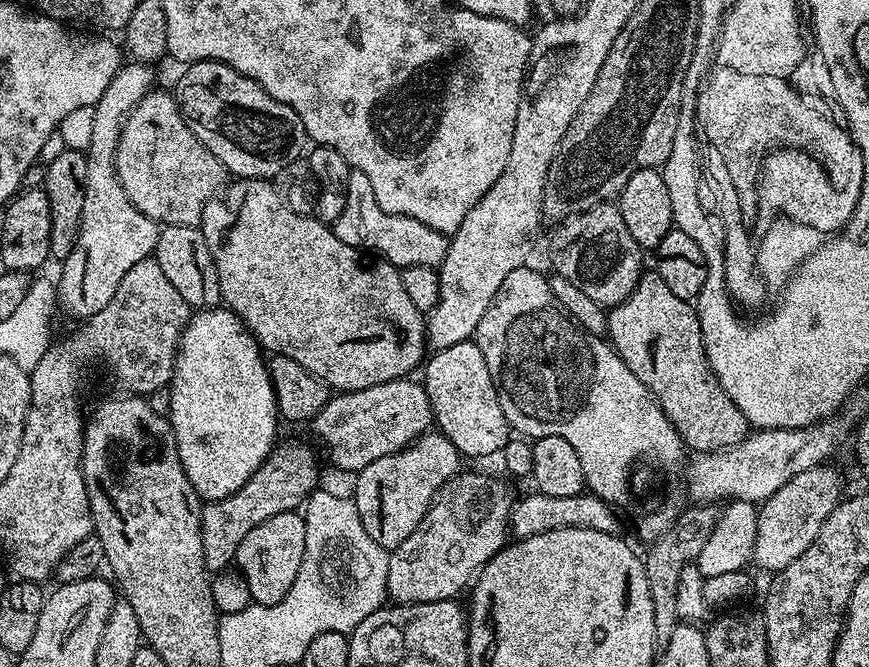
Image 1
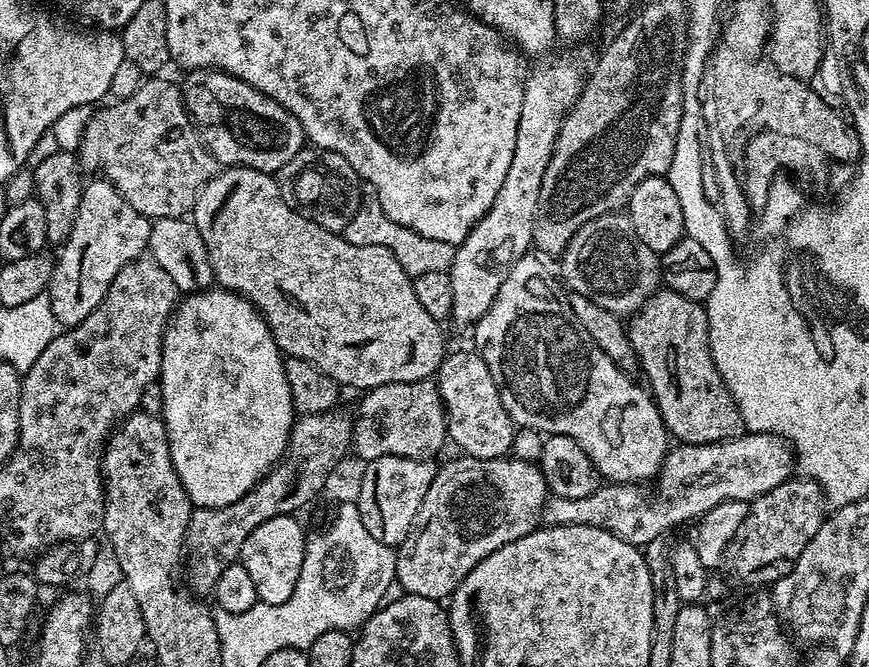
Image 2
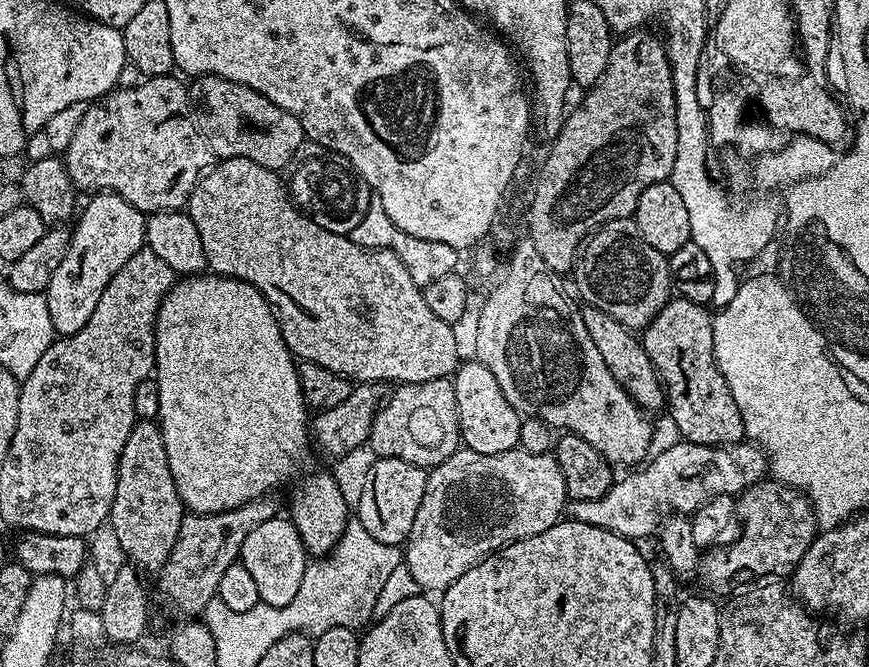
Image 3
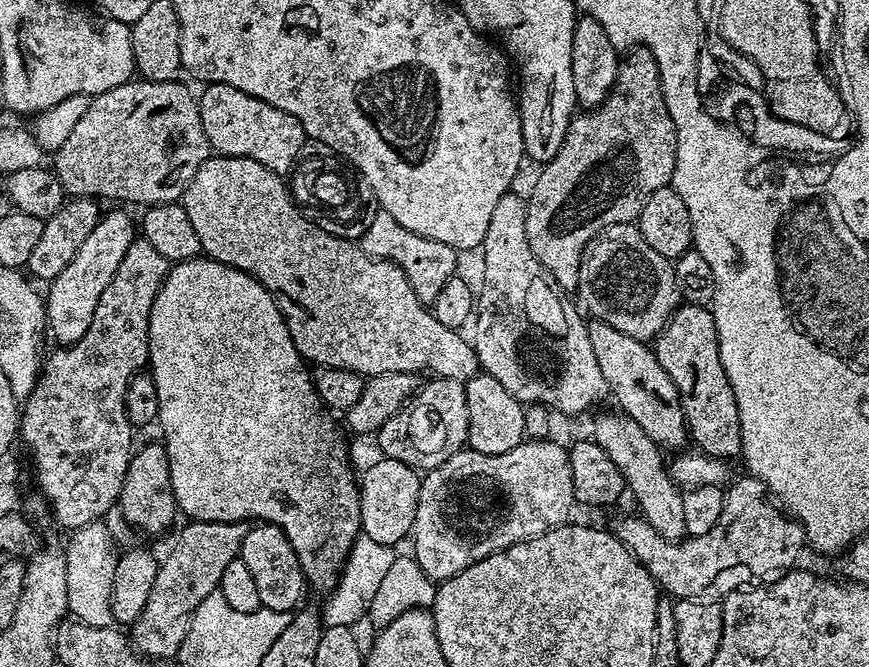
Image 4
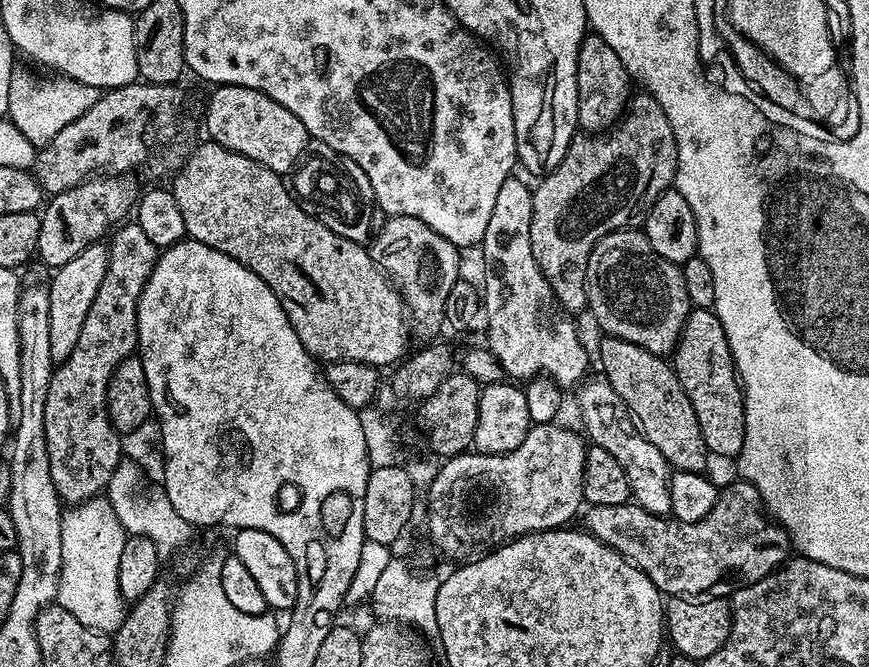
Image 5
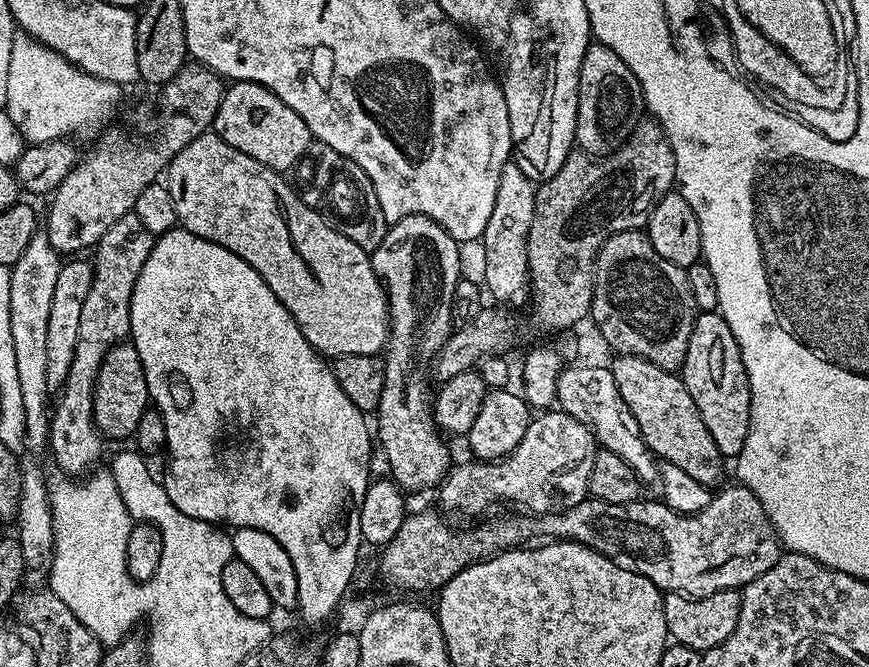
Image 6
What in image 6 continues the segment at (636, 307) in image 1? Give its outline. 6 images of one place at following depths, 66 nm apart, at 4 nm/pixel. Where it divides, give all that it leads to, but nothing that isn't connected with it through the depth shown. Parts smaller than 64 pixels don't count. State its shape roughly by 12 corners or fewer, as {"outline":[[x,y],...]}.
{"outline":[[719,311],[700,312],[682,379],[720,455],[739,456],[752,395]]}

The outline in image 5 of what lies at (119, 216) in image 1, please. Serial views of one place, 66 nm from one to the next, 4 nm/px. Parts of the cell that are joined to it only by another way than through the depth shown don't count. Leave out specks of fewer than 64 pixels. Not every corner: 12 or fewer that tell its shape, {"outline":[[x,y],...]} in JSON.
{"outline":[[86,246],[55,269],[50,354],[65,360],[106,278],[108,250]]}

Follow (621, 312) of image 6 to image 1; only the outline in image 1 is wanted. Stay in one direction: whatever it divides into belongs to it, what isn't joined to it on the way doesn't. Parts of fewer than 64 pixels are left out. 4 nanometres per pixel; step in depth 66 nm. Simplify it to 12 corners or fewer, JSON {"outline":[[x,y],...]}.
{"outline":[[615,203],[557,223],[552,272],[611,310],[646,271]]}

